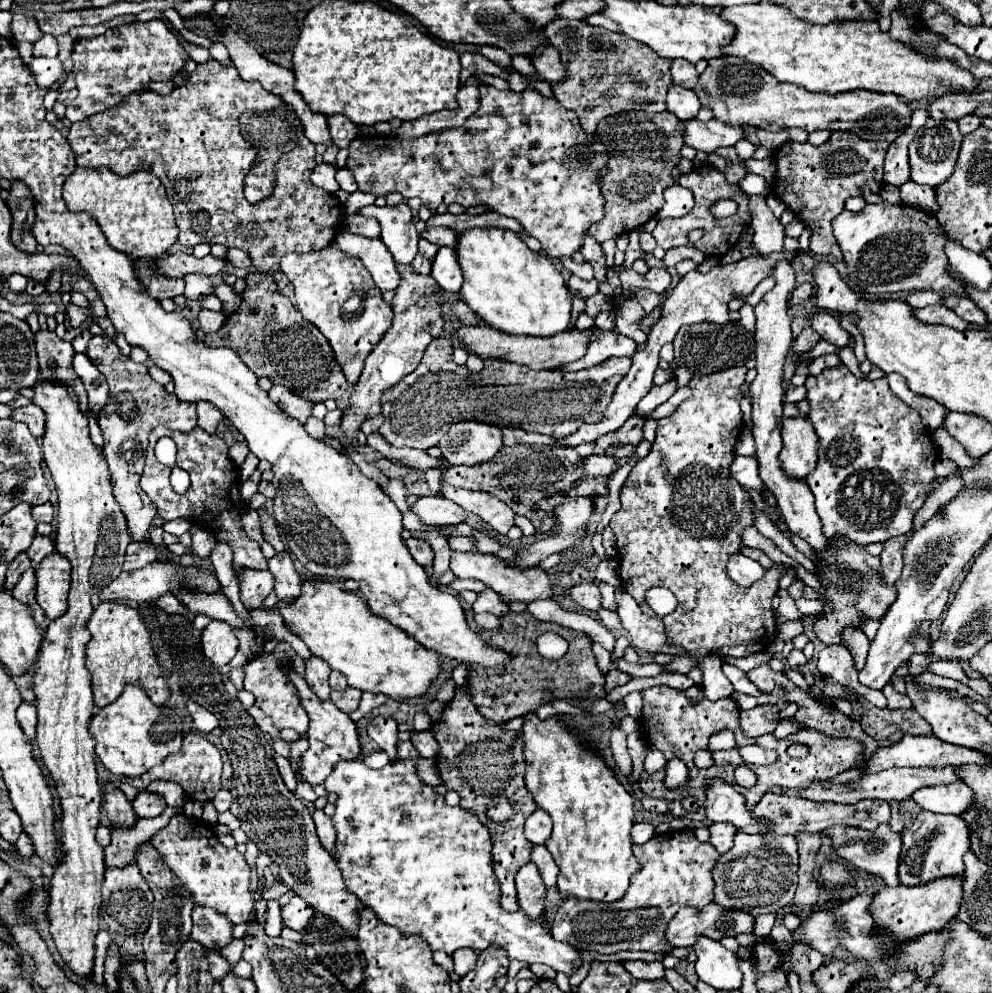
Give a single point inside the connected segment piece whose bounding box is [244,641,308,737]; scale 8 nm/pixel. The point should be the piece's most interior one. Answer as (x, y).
(275, 694)

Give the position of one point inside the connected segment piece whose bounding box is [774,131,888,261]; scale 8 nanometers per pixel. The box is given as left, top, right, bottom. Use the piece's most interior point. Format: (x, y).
(813, 182)

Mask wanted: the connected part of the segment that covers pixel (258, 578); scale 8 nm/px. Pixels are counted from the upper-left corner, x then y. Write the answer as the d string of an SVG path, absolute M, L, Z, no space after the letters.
M248 567L238 569L236 573L240 583L240 601L246 609L262 609L264 599L274 587L274 577L270 577L270 571L254 571Z

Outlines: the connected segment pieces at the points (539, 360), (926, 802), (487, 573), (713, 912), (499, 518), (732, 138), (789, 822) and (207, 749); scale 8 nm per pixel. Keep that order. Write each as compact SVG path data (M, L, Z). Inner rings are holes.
M472 325L472 327L460 327L458 329L458 339L460 343L464 343L464 347L468 351L474 351L480 357L502 357L504 361L514 361L514 363L522 363L530 369L558 369L560 365L578 361L586 355L590 339L592 337L600 337L602 329L600 327L590 327L590 329L568 329L562 331L554 337L516 337L516 335L506 335L506 333L498 333L496 329L490 329L486 325Z
M962 781L950 783L950 785L936 785L936 787L926 787L918 789L918 793L912 793L914 801L934 813L952 813L952 815L962 815L966 809L974 805L974 795L970 787L966 787Z
M450 551L450 569L454 571L456 577L464 579L464 577L472 577L472 579L480 579L484 581L490 589L494 589L498 595L506 597L510 603L514 601L524 601L524 603L532 603L538 599L546 599L552 597L552 587L548 583L548 575L540 569L540 567L532 567L532 569L512 569L504 559L492 555L492 553L480 553L480 551Z
M710 903L704 909L680 909L668 923L666 941L674 947L692 947L698 935L720 939L722 935L734 937L736 933L752 933L754 917L748 913L734 913L734 909L718 909Z
M442 485L440 493L444 497L448 497L450 501L458 503L460 507L464 507L466 511L470 511L470 513L478 515L480 519L484 519L500 535L508 533L508 523L514 525L514 511L510 509L510 505L506 505L498 497L492 497L490 493L456 489L456 487L450 487L450 485Z
M698 119L684 121L684 145L694 147L696 151L712 153L718 147L732 147L742 137L742 127L732 127L716 119L708 123L702 123Z
M766 793L756 803L754 817L770 817L770 821L774 821L774 829L770 829L770 831L774 831L778 835L794 835L796 831L820 833L832 825L852 825L858 829L874 831L878 825L890 823L890 805L880 799L862 799L852 805L840 805L840 803L830 803L830 801L814 803L814 801L808 801L802 797L788 797L784 793L780 793L780 795Z
M184 733L182 749L178 753L168 755L160 765L156 765L154 769L146 771L140 779L144 781L144 785L150 785L156 779L176 781L178 785L184 787L184 791L188 793L190 799L212 801L216 797L216 793L220 791L220 779L222 779L220 749L214 743L210 743L206 737L202 737L200 733Z

